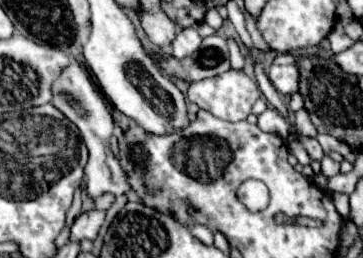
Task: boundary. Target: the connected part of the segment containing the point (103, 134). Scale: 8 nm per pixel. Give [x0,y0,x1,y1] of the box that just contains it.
[51,61,131,199]

